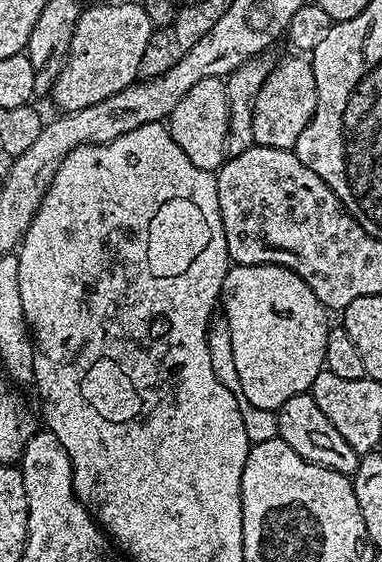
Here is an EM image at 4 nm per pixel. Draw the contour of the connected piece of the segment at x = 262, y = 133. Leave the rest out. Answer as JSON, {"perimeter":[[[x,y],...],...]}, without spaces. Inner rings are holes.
{"perimeter":[[[298,56],[275,63],[254,99],[252,134],[255,145],[260,148],[293,149],[300,134],[304,134],[304,126],[312,122],[312,114],[316,114],[316,74],[313,63],[309,59],[301,60]]]}

